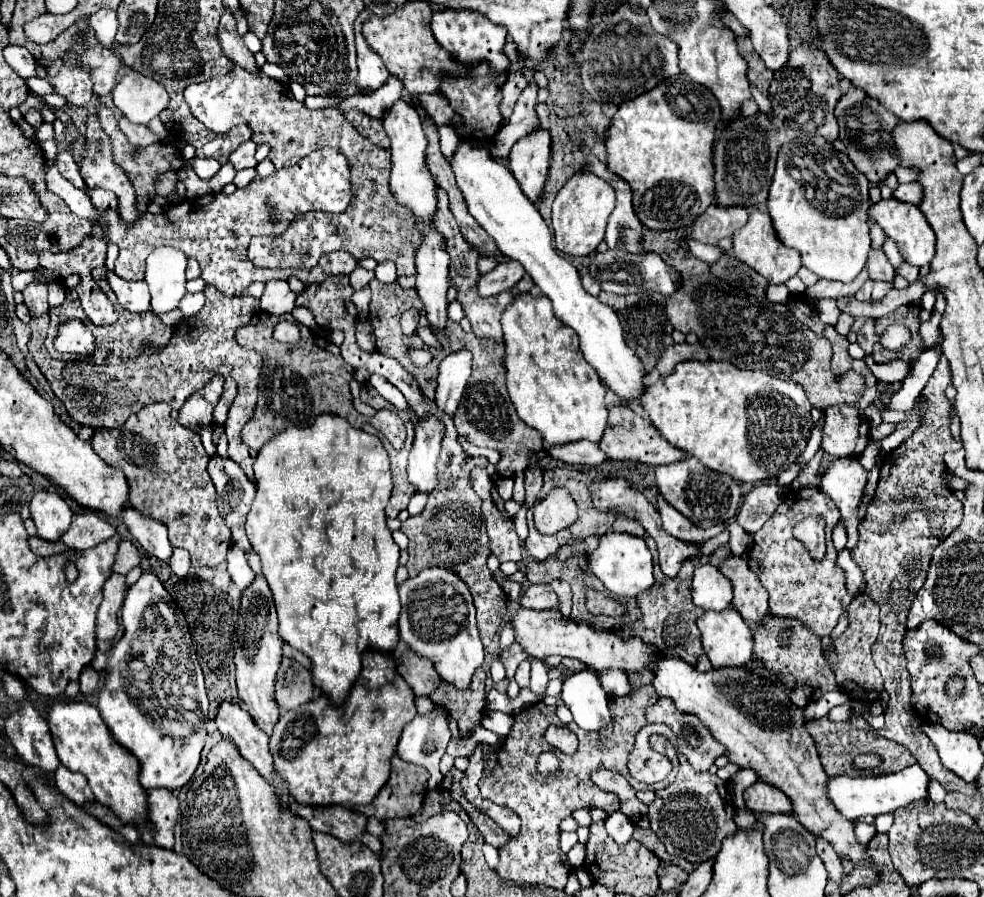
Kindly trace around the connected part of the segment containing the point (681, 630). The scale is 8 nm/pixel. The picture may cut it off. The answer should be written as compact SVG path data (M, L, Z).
M644 534L644 540L654 556L654 586L650 586L650 590L638 594L638 606L642 608L642 618L620 626L618 630L624 636L640 636L644 642L654 644L662 650L664 656L678 656L682 660L686 660L688 664L696 664L698 656L704 654L702 644L700 644L700 630L696 626L696 620L702 616L702 608L694 606L692 596L690 596L690 582L692 582L692 572L694 572L694 564L692 560L684 560L680 572L674 578L668 578L662 574L660 566L658 566L658 550L656 550L656 542L650 538L650 534Z

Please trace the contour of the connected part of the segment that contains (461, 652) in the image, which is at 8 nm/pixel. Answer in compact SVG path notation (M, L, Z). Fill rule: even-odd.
M432 566L404 580L398 588L402 598L398 622L400 638L420 656L430 658L442 680L460 690L466 688L474 670L484 662L484 648L476 628L476 610L466 582L462 582L454 570Z

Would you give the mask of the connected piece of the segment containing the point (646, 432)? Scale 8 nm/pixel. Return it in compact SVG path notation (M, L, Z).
M610 404L608 406L608 426L604 430L604 436L600 440L600 450L604 450L608 460L632 460L648 466L658 466L658 464L672 464L684 458L684 452L678 450L676 446L670 446L670 442L664 442L664 438L654 430L652 422L634 412L628 406L622 404Z

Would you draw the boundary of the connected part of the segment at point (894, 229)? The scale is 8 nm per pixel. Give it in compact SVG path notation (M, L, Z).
M894 198L880 200L878 204L874 204L870 208L870 216L882 226L886 236L890 236L898 244L900 254L904 256L906 262L910 262L914 266L924 266L924 264L932 262L932 258L936 254L936 234L934 234L932 226L928 226L928 220L920 212L918 206L906 204L906 202L898 202Z

